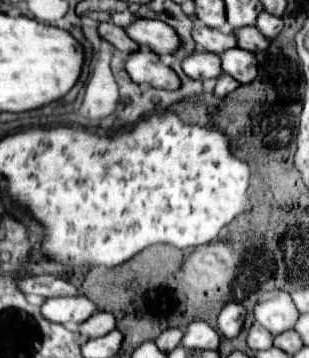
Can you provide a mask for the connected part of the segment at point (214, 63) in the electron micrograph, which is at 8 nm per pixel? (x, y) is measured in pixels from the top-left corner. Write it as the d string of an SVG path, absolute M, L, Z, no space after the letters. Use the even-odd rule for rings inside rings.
M193 51L181 61L181 69L191 79L203 79L203 77L217 77L221 75L221 61L217 55L207 51Z

